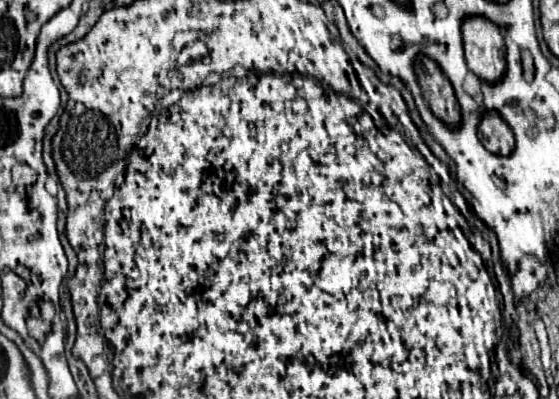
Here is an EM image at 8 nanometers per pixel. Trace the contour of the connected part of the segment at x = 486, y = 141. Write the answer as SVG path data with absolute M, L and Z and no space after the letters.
M487 110L481 114L479 126L477 126L477 136L479 136L481 144L493 154L505 156L515 146L513 132L497 110Z

